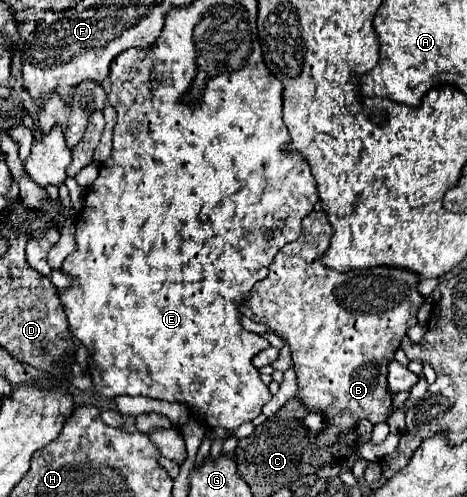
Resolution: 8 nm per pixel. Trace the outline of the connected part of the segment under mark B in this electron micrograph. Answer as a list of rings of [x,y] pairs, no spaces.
[[[311,212],[303,220],[303,234],[279,250],[275,262],[269,266],[265,280],[255,284],[245,304],[251,310],[255,322],[267,324],[275,334],[283,336],[291,346],[293,368],[297,372],[297,396],[309,408],[309,412],[321,412],[329,422],[329,438],[321,446],[333,444],[343,432],[351,430],[361,418],[373,424],[387,420],[391,408],[391,394],[387,390],[387,364],[393,360],[393,352],[401,346],[409,326],[417,324],[417,310],[423,306],[423,296],[417,290],[419,276],[405,268],[375,266],[365,270],[335,272],[321,264],[327,246],[333,236],[325,212]]]

